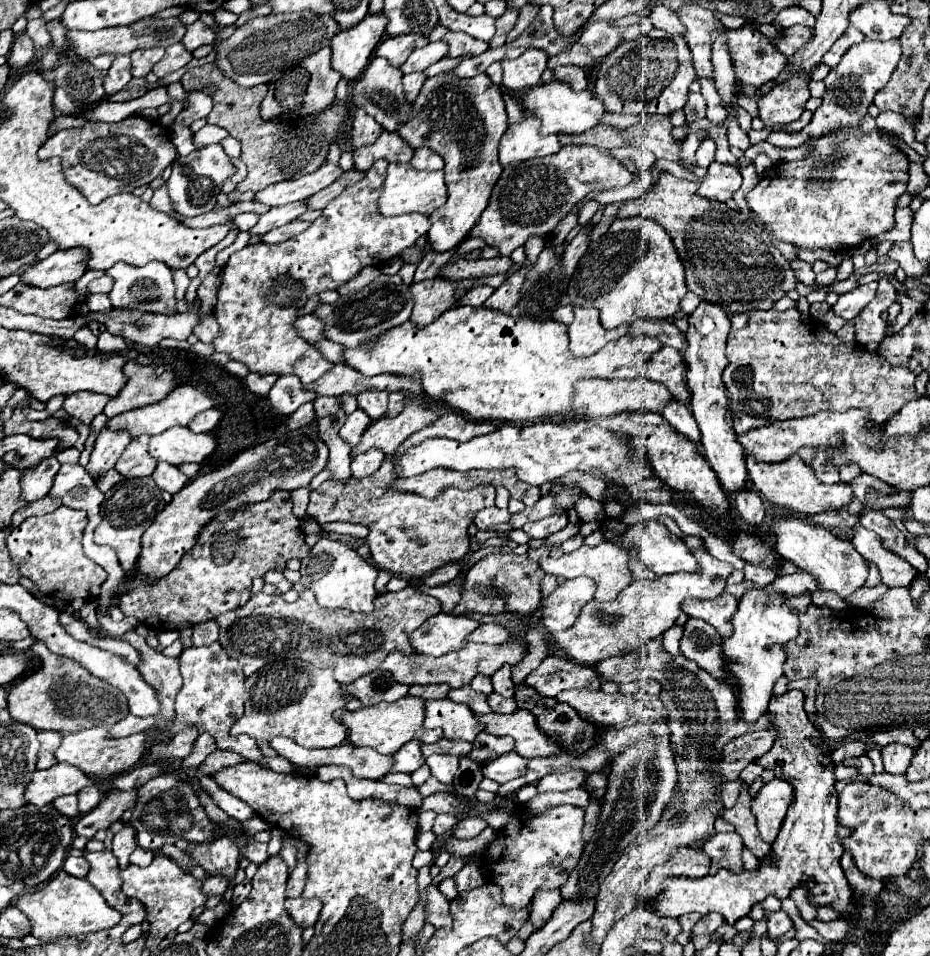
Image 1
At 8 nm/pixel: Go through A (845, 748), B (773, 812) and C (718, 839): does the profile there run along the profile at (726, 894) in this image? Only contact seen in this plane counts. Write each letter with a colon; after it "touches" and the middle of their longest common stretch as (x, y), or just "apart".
A: touches (832, 760)
B: touches (788, 807)
C: touches (728, 869)

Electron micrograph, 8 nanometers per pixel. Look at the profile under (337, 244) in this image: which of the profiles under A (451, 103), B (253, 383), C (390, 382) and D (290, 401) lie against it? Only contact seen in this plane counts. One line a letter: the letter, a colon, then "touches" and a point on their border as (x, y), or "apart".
A: touches (430, 224)
B: touches (264, 374)
C: touches (319, 376)
D: touches (293, 375)

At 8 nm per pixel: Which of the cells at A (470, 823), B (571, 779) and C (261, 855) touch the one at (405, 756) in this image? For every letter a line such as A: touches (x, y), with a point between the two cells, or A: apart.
A: apart
B: apart
C: apart

